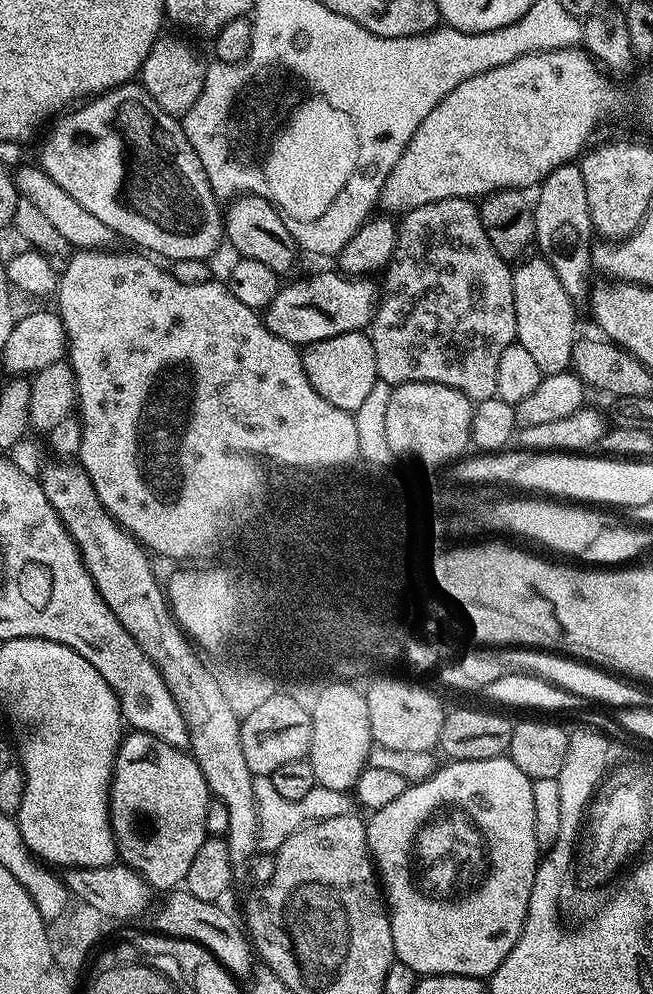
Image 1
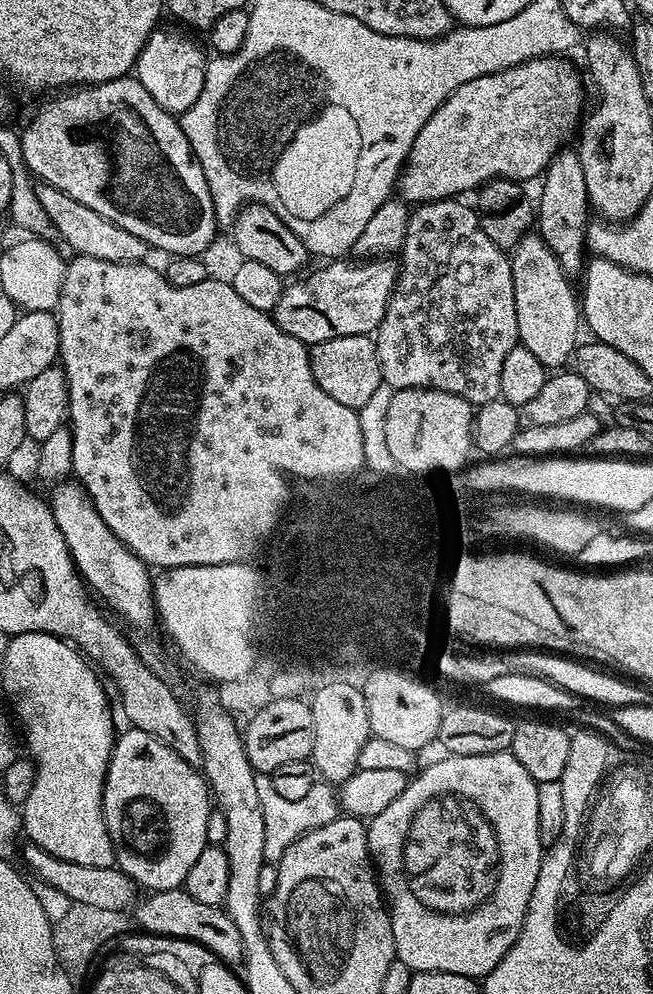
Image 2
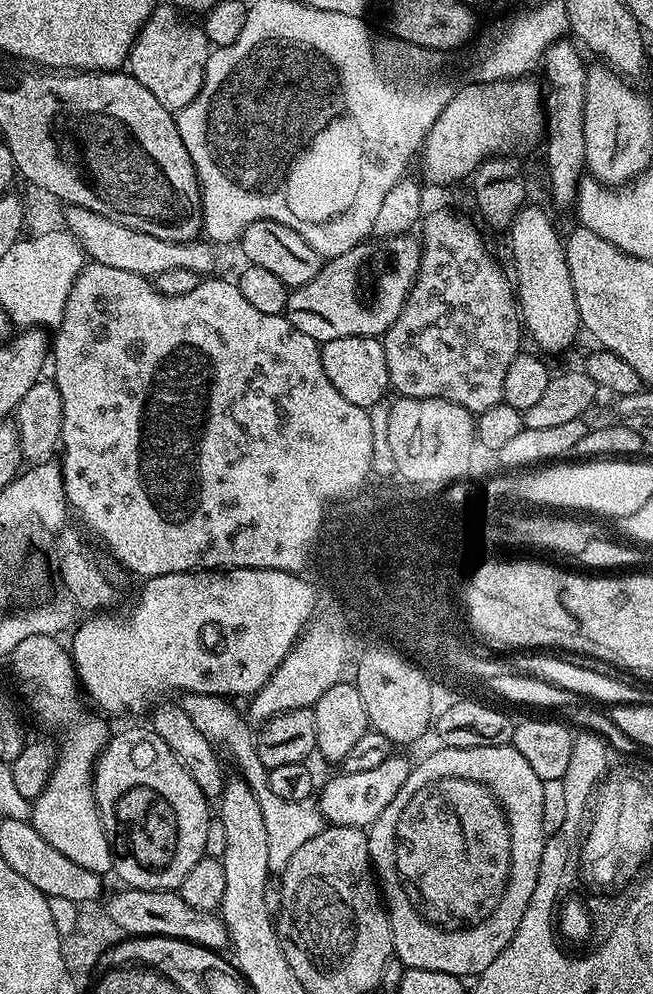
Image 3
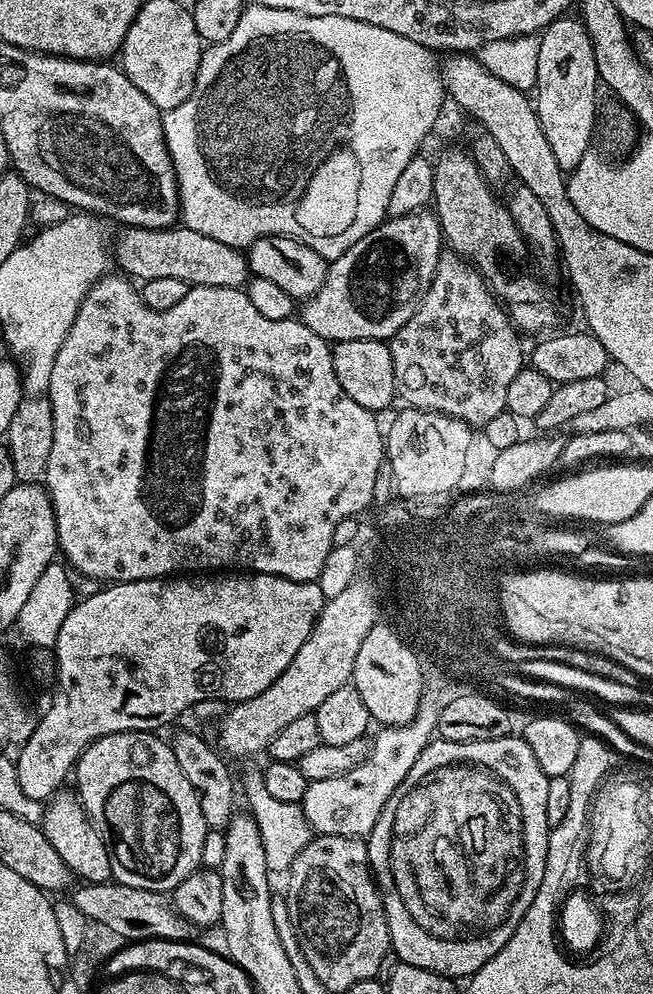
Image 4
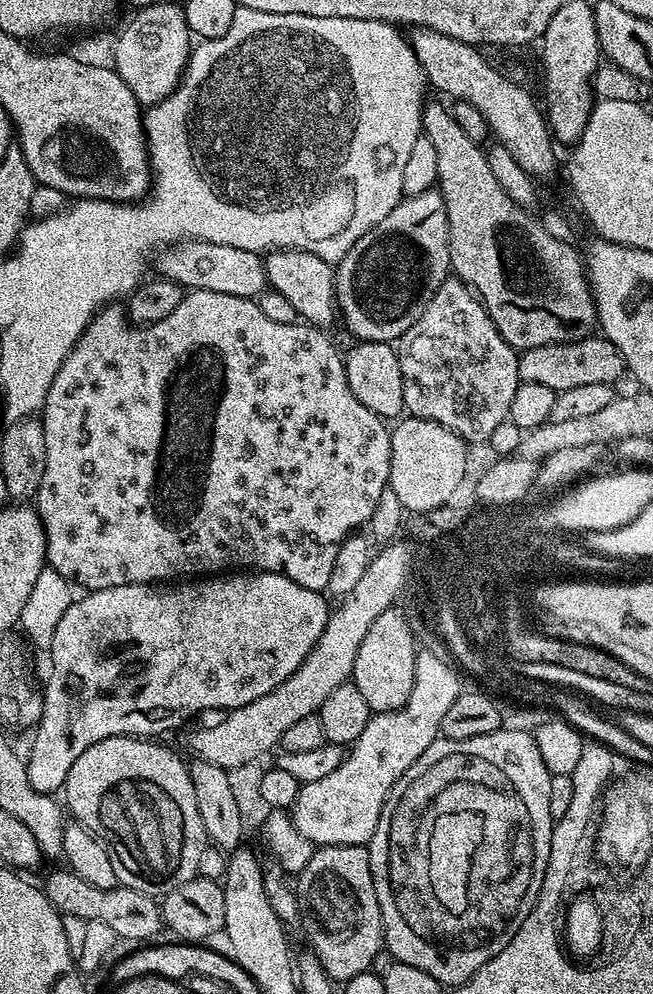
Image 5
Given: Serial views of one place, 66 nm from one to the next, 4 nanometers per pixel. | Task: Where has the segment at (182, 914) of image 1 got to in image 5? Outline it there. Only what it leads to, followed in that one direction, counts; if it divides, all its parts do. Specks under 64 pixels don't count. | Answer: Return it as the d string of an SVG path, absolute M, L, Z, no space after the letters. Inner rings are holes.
M64 866L54 869L45 878L42 891L61 916L74 915L87 921L102 922L102 926L110 926L110 930L120 934L127 942L148 942L162 932L157 897L147 896L145 892L123 886L102 890L98 886L90 886L90 882L82 882L78 874Z

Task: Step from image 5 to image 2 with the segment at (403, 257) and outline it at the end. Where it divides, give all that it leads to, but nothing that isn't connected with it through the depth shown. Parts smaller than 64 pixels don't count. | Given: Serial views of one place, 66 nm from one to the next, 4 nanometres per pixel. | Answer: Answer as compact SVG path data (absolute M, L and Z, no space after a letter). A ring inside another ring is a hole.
M336 258L325 268L309 274L305 280L293 279L285 287L271 317L290 338L298 338L309 346L343 336L366 336L375 333L386 314L393 286L399 275L397 263L390 258L371 262L351 262Z

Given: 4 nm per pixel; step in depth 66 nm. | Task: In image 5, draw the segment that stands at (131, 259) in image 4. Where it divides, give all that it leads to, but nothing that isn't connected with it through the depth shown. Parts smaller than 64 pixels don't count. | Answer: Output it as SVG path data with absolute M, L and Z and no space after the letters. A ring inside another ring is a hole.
M181 240L179 244L165 247L155 257L154 268L160 271L157 273L163 279L173 280L186 290L201 288L250 300L259 297L260 293L268 288L264 256L261 253L242 250L238 246L222 246L218 242Z

